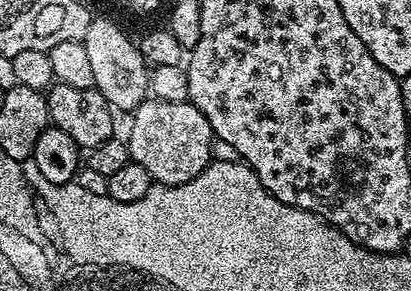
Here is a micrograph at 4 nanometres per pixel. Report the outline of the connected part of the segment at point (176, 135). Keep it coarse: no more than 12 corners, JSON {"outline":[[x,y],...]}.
{"outline":[[190,100],[132,110],[129,159],[158,185],[214,160],[207,115]]}

